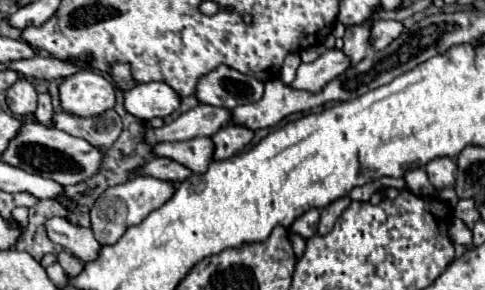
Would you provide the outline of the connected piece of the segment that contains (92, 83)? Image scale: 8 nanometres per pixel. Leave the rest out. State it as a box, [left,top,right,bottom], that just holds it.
[60,70,116,116]

